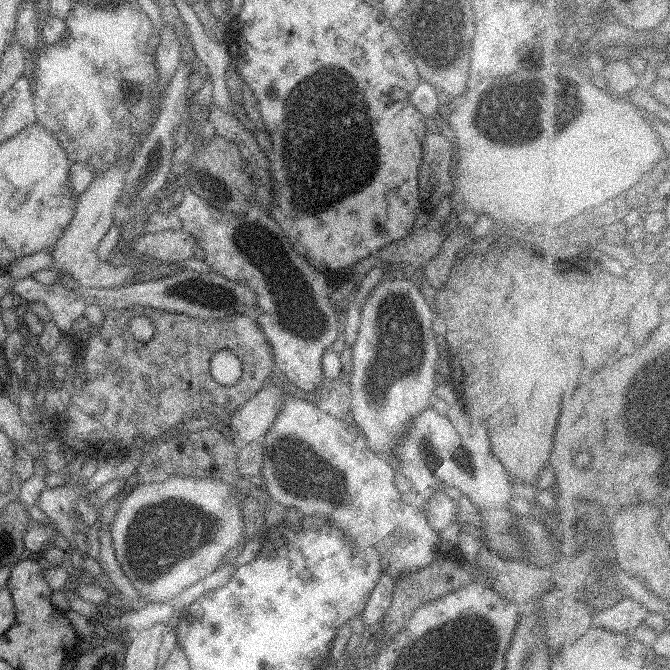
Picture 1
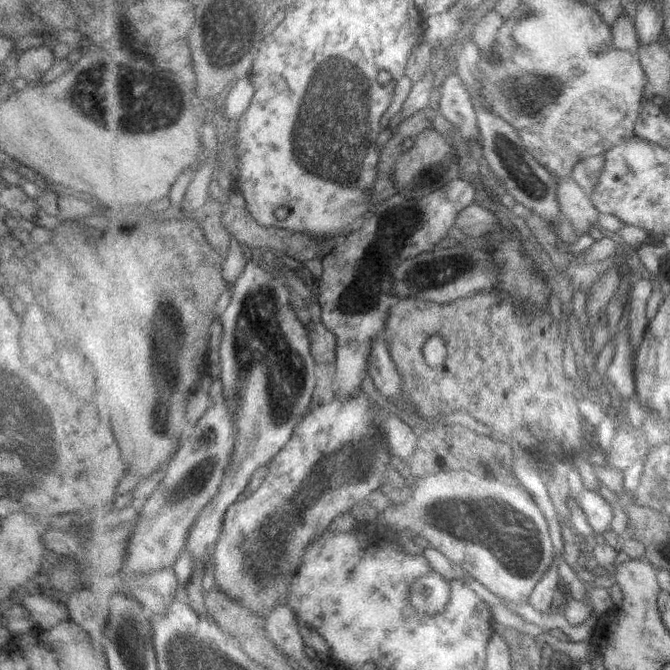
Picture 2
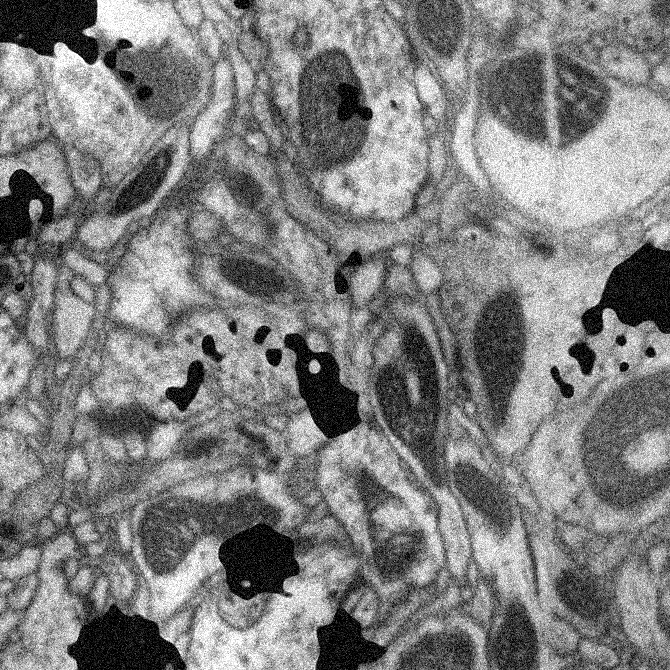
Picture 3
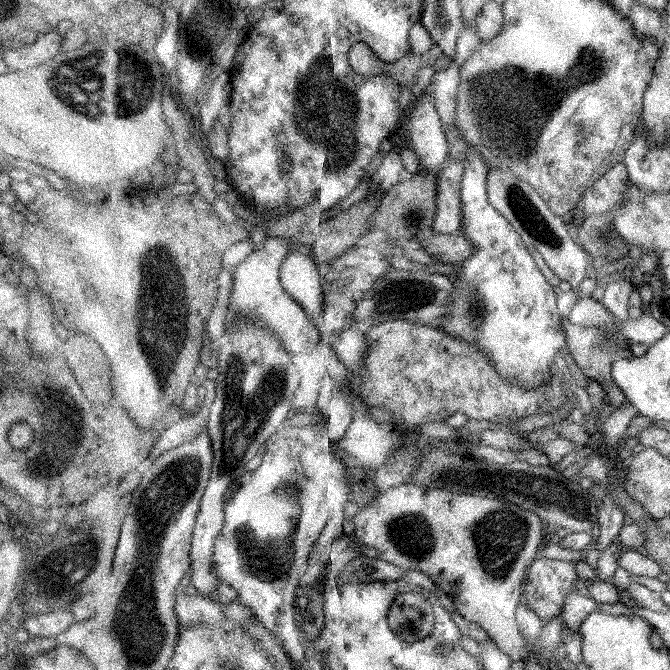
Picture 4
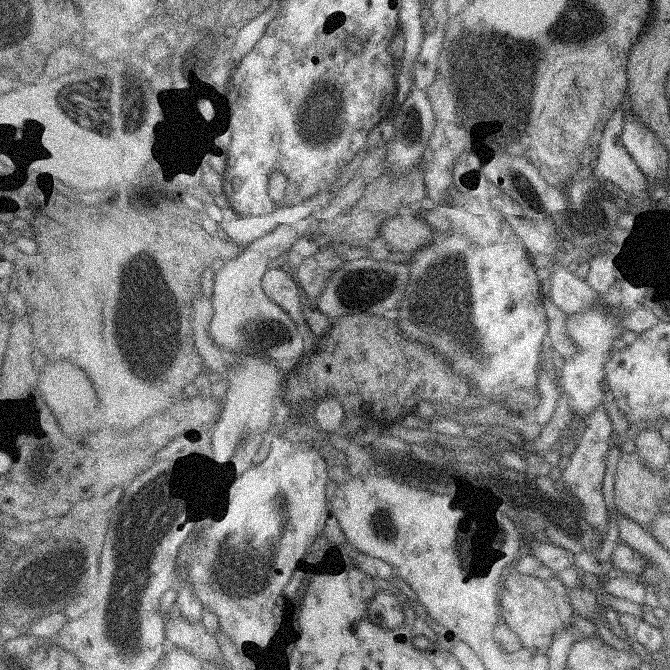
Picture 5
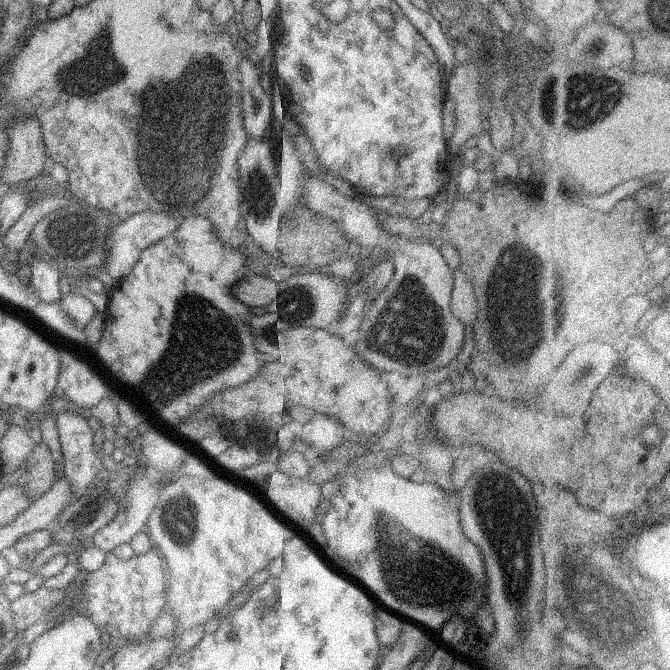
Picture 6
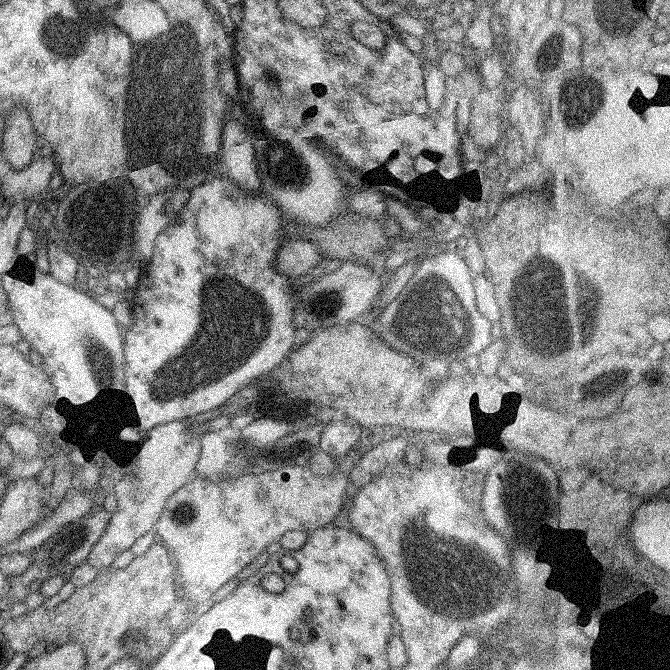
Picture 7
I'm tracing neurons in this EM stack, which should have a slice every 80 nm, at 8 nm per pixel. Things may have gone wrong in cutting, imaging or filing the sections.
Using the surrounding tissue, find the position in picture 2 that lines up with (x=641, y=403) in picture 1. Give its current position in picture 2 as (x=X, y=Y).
(x=29, y=420)

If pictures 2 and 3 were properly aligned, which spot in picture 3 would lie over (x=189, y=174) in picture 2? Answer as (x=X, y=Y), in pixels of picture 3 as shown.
(x=476, y=178)

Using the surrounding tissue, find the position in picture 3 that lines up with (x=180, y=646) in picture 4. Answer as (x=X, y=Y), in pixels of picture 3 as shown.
(x=482, y=657)

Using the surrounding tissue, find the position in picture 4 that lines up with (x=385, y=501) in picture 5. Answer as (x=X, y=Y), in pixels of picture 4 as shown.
(x=409, y=508)

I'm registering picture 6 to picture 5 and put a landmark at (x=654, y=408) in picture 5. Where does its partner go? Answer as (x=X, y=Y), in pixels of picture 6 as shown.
(x=13, y=394)

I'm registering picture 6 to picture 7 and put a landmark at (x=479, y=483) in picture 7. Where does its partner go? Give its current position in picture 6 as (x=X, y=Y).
(x=463, y=494)

